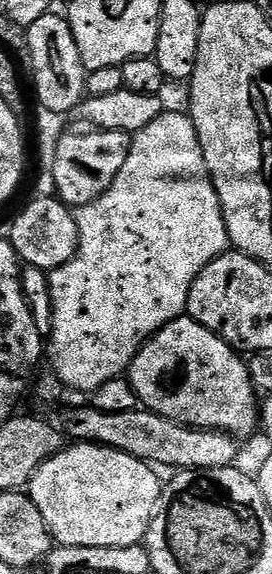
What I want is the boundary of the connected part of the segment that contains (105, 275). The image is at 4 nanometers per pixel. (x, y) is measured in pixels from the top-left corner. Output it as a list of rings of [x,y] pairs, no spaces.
[[[165,112],[153,120],[153,124],[145,124],[131,140],[129,156],[125,156],[125,164],[121,172],[117,172],[117,180],[109,184],[107,191],[97,200],[78,207],[74,211],[77,232],[79,233],[79,252],[76,258],[69,260],[69,264],[61,264],[61,268],[50,271],[49,296],[51,297],[51,333],[45,342],[45,358],[51,366],[50,373],[63,382],[68,391],[87,390],[94,392],[101,388],[101,384],[109,384],[109,380],[124,377],[131,369],[131,361],[137,356],[137,352],[151,339],[161,328],[165,328],[173,320],[184,317],[187,313],[187,301],[189,300],[189,288],[197,276],[215,258],[228,253],[229,239],[227,237],[227,225],[223,215],[223,205],[219,203],[217,192],[211,183],[211,177],[207,175],[205,156],[201,152],[201,144],[197,136],[197,128],[193,124],[190,113],[171,114]]]

